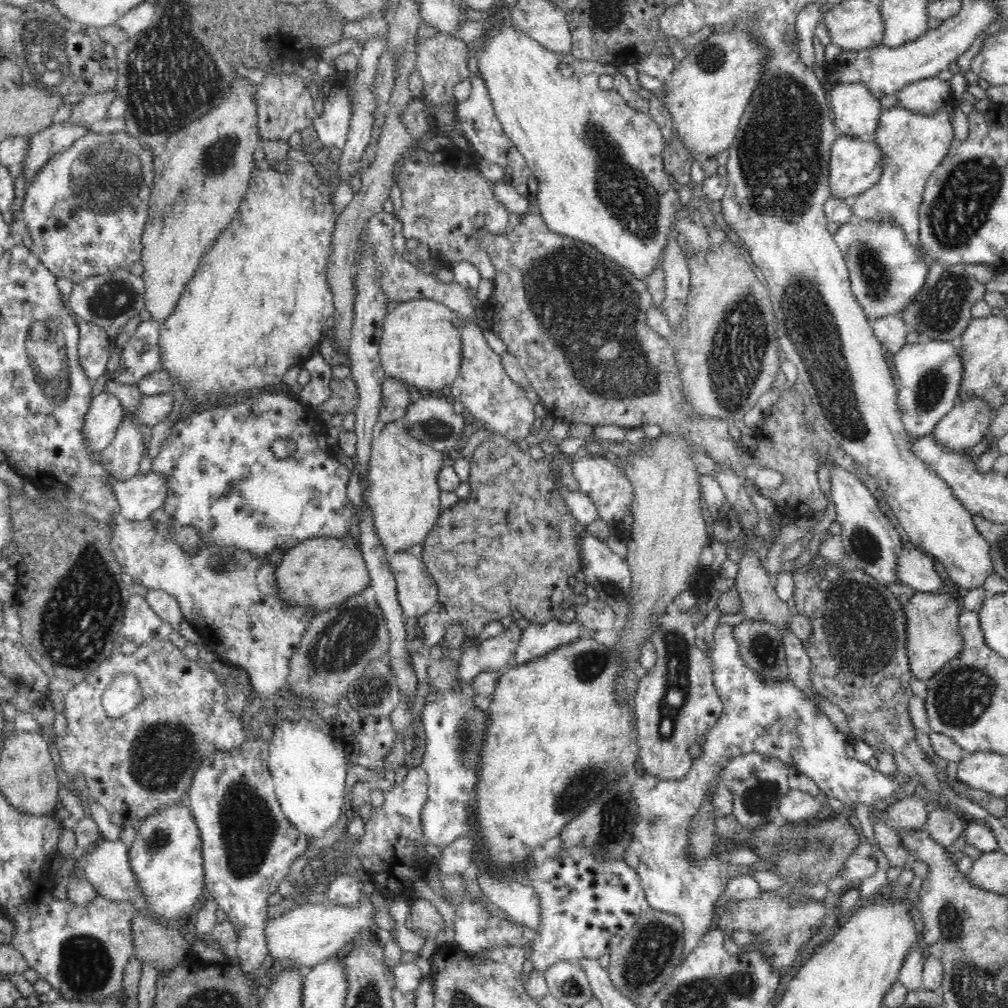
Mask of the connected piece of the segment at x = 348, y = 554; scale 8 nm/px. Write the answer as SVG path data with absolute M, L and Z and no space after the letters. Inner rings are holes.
M348 536L344 538L310 538L288 549L282 562L277 566L278 597L288 605L298 605L304 609L314 609L316 614L331 606L344 602L347 598L362 592L370 586L370 574L360 544Z

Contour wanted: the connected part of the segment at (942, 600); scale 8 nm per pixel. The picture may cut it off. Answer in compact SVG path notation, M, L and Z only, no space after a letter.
M914 591L906 606L907 651L912 675L920 680L932 678L944 664L958 658L964 650L965 638L959 630L958 618L963 602L947 593Z

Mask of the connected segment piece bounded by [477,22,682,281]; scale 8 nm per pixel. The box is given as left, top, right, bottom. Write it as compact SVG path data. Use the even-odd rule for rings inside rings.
M500 22L498 30L495 30L494 34L490 34L490 36L486 34L481 42L477 44L480 47L484 47L484 51L478 60L478 75L482 76L483 81L486 82L492 105L494 105L494 113L502 123L504 133L512 139L512 143L523 155L530 171L534 173L534 177L538 181L536 205L541 210L540 215L544 217L547 227L555 231L556 234L593 246L604 256L611 258L622 268L631 272L636 278L647 281L650 278L650 274L652 274L652 270L657 268L658 262L662 259L666 240L668 240L668 235L670 234L670 227L673 226L675 212L682 206L678 198L678 191L674 190L670 185L668 172L665 170L663 154L667 144L664 143L658 124L650 114L647 115L630 108L614 88L608 91L600 89L599 78L602 75L613 76L616 74L616 67L593 61L579 60L572 54L558 55L546 50L542 45L538 45L538 42L526 37L524 33L516 29L514 22L511 23L504 24L504 22Z

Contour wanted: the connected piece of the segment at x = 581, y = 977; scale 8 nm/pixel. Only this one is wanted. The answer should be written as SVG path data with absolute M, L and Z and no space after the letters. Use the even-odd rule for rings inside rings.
M560 961L545 971L549 994L564 1005L582 1007L593 997L588 975L570 961Z

